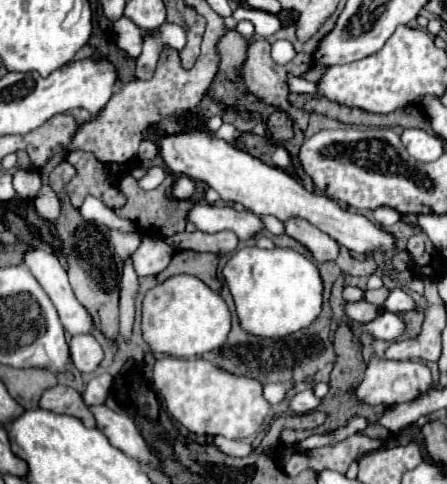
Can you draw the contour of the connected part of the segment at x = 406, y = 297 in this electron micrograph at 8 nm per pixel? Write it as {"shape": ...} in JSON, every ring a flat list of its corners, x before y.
{"shape":[[392,288,388,300,384,302,384,308,388,312,410,312,410,310,416,308,416,302,414,302,414,298,410,294,402,292,400,288]]}

